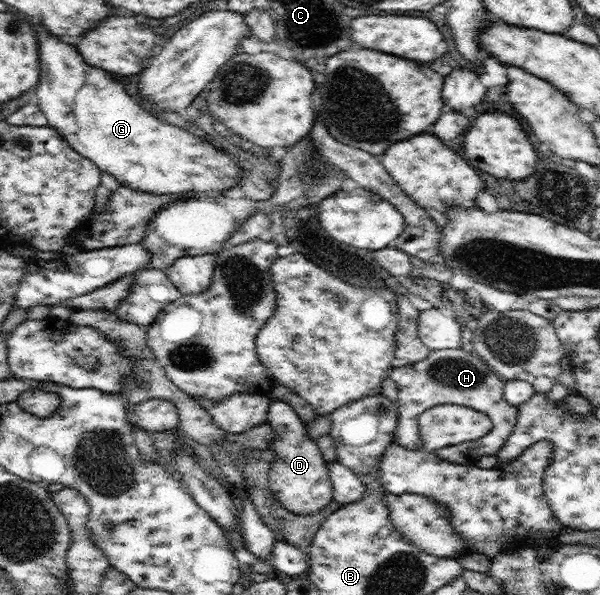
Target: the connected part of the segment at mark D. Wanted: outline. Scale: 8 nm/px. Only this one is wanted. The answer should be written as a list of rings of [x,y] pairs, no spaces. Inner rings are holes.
[[[273,397],[268,409],[268,424],[275,430],[272,451],[276,461],[271,465],[268,482],[273,495],[287,511],[310,516],[330,503],[333,495],[328,464],[323,460],[315,441],[306,435],[306,426],[286,401]]]

